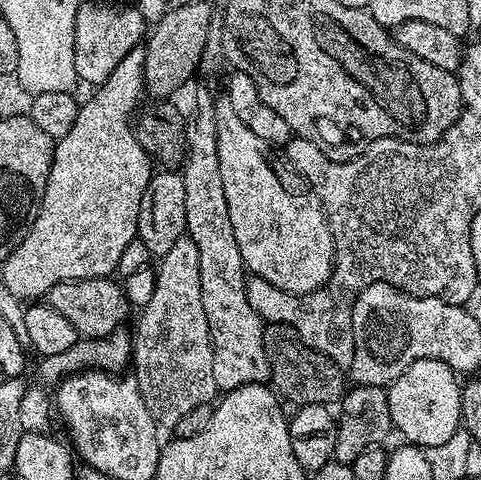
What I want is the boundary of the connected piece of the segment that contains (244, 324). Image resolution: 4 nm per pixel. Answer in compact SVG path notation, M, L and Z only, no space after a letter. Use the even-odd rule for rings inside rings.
M207 105L186 124L186 158L181 164L185 181L186 238L197 245L201 264L201 305L205 305L205 317L209 321L209 333L213 345L213 381L220 392L226 393L254 383L266 384L270 380L269 361L265 357L263 344L263 320L247 300L247 280L241 257L237 249L237 237L233 237L233 224L229 221L229 205L225 205L225 188L221 186L221 165L217 165L217 129L215 128L214 106Z

